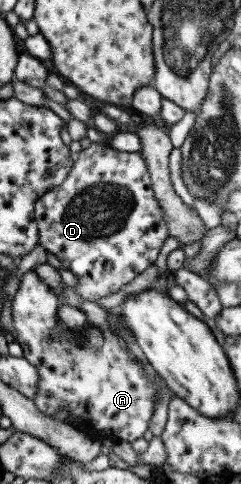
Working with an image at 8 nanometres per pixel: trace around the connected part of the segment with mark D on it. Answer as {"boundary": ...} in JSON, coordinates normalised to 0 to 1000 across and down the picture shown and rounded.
{"boundary":[[[378,295],[369,306],[336,308],[320,318],[320,333],[303,337],[278,368],[245,384],[199,393],[162,413],[149,413],[141,448],[162,473],[162,506],[178,508],[195,521],[220,523],[270,556],[290,558],[320,570],[328,593],[307,595],[320,607],[336,610],[349,620],[402,622],[427,612],[452,612],[452,607],[502,599],[502,591],[519,591],[552,574],[568,574],[577,564],[643,543],[672,512],[668,508],[676,508],[685,494],[705,488],[705,479],[680,452],[680,434],[664,428],[635,393],[622,355],[581,314],[510,314],[436,298]]]}

